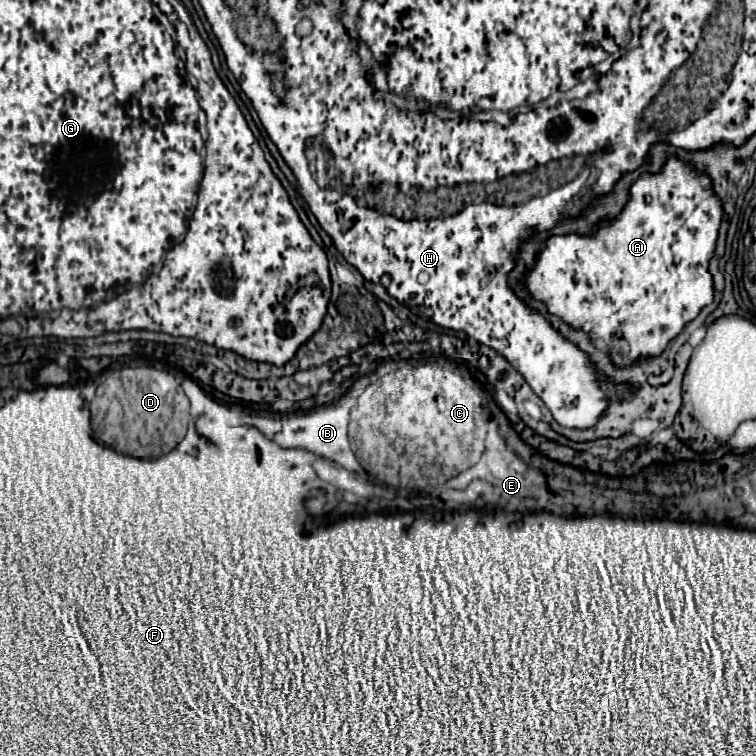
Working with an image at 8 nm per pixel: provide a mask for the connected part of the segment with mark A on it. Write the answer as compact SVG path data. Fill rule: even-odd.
M670 155L668 161L662 165L662 169L658 173L640 173L640 177L636 179L636 183L630 187L630 197L628 203L624 205L624 209L620 211L620 215L616 215L610 221L600 221L596 227L594 235L578 235L578 233L570 233L570 235L550 235L544 241L544 247L540 251L540 255L534 259L534 265L528 269L528 273L522 279L522 285L526 287L526 291L540 303L546 305L548 313L558 315L566 325L574 327L574 329L582 329L584 333L590 335L592 341L606 341L608 345L608 353L614 365L632 365L640 359L650 359L650 357L658 357L664 353L664 349L668 347L668 343L684 329L684 325L688 325L690 321L694 321L698 317L698 313L710 305L714 301L714 281L712 275L708 273L708 263L714 257L714 249L716 249L716 239L718 239L718 229L720 229L720 221L722 221L722 201L714 191L712 179L698 171L694 165L688 165L686 161L678 159L676 155ZM612 341L618 341L616 345L612 345Z

